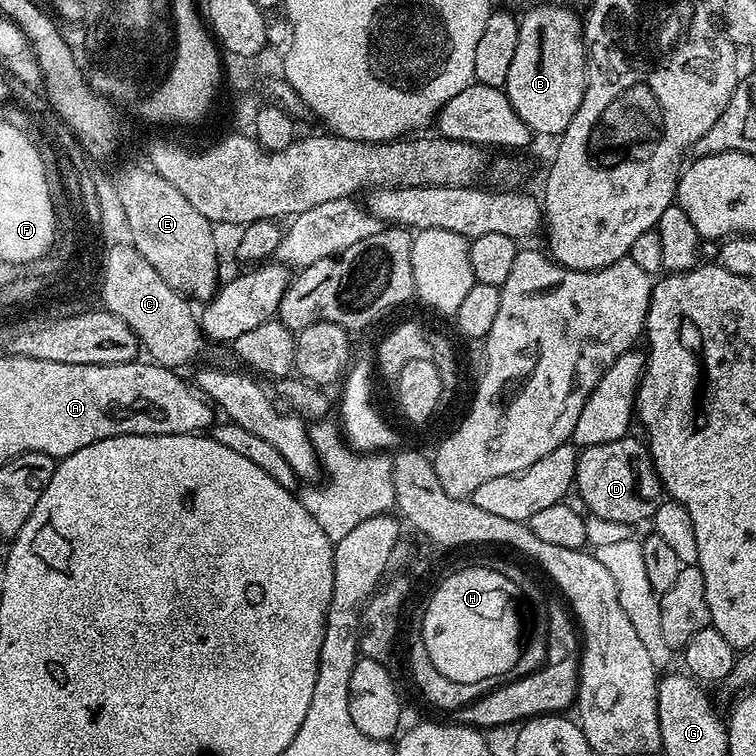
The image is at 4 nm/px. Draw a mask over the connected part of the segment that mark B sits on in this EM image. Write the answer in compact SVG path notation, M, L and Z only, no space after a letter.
M540 4L519 17L518 47L504 83L510 106L537 137L559 137L570 126L584 97L586 45L584 25L568 8Z

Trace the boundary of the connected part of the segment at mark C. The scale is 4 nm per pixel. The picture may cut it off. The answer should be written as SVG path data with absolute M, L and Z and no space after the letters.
M113 243L108 255L108 278L98 296L100 300L104 299L103 307L107 311L122 318L122 322L134 330L141 349L145 353L148 351L152 355L149 357L164 368L181 369L182 364L198 359L206 345L199 319L194 312L192 316L193 305L170 287L162 274L158 274L158 270L154 270L131 243Z

